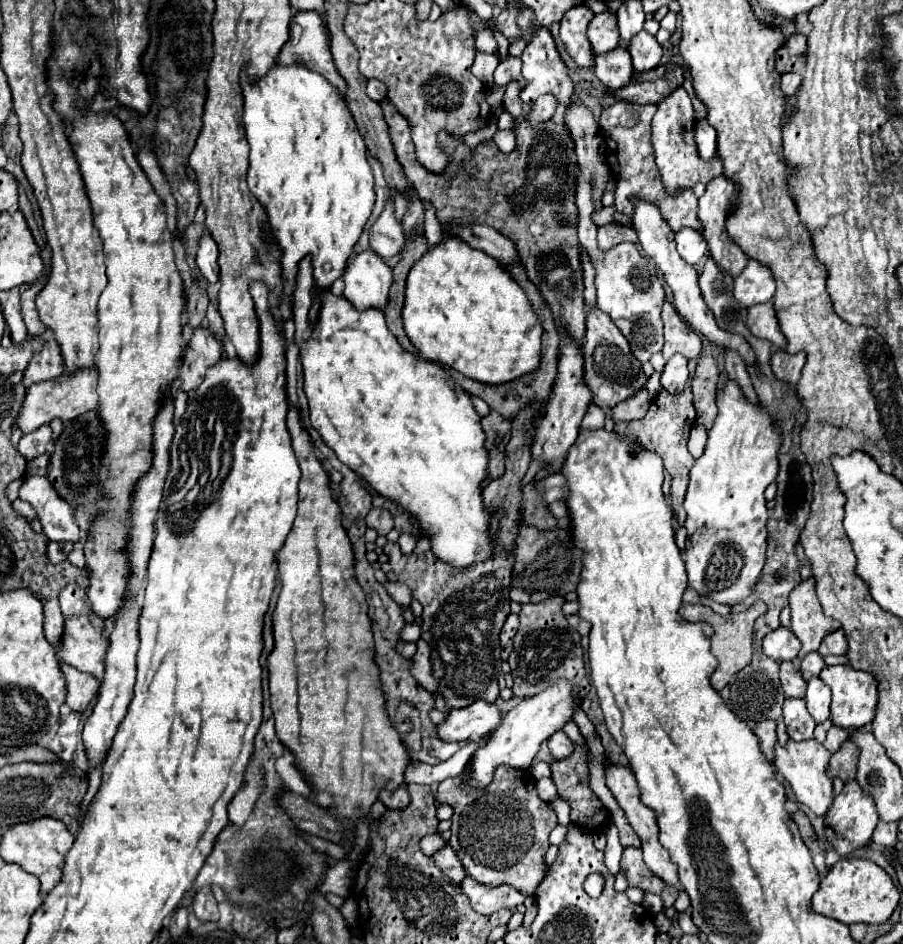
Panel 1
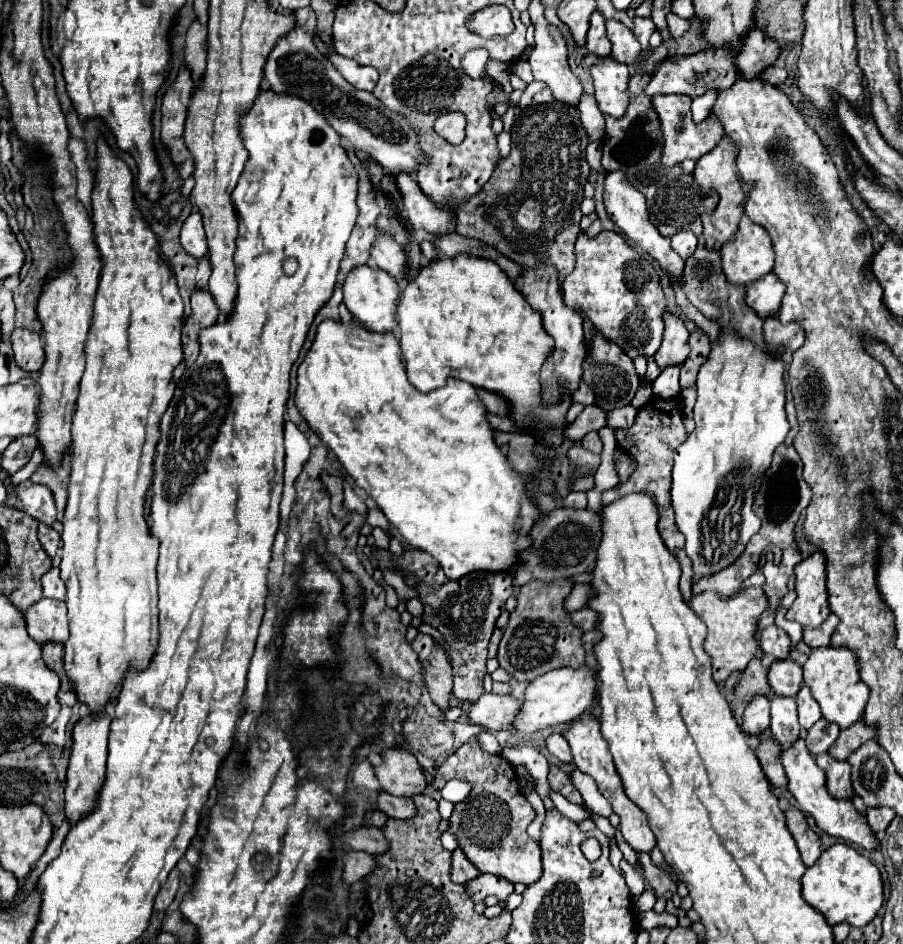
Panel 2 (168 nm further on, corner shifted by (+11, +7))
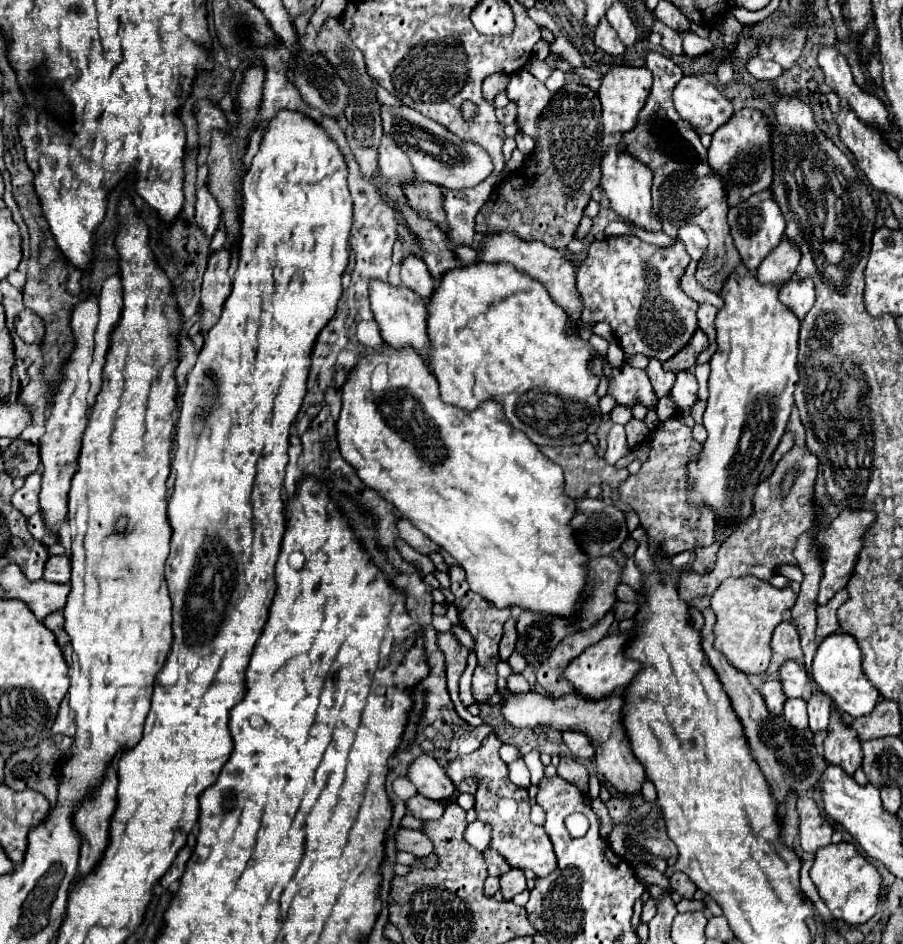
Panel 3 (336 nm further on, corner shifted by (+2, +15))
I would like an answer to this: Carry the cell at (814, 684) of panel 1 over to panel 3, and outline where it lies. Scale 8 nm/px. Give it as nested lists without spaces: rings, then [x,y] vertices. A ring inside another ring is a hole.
[[[816,690],[808,700],[808,716],[810,716],[810,730],[826,730],[830,722],[830,708],[832,700],[824,692]]]

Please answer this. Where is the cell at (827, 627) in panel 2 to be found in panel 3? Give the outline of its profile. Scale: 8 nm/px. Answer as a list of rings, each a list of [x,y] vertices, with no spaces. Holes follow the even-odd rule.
[[[842,590],[842,592],[838,592],[838,594],[830,600],[830,604],[826,604],[826,606],[818,606],[818,608],[816,608],[816,616],[818,616],[816,636],[826,638],[826,636],[838,632],[840,624],[838,624],[838,618],[836,618],[836,610],[838,610],[846,600],[848,600],[846,590]]]

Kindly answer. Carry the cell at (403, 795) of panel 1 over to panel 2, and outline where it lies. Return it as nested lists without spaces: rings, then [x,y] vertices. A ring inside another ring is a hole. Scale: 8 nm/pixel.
[[[387,792],[379,794],[379,810],[385,812],[387,816],[399,818],[399,820],[407,820],[407,818],[415,816],[415,804],[411,798],[397,798]]]

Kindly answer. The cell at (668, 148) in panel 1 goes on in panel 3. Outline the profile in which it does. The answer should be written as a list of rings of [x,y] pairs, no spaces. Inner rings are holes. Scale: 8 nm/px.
[[[684,76],[676,84],[672,98],[676,112],[698,136],[714,134],[734,114],[730,100],[702,76]]]

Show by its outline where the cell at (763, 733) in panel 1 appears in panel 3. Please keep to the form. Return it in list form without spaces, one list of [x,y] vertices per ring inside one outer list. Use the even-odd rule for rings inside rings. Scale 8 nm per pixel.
[[[780,680],[764,682],[762,688],[760,688],[760,694],[764,696],[764,702],[766,702],[768,712],[774,714],[774,716],[780,716],[780,714],[782,714],[782,706],[784,706],[784,702],[786,702],[786,696],[784,696],[784,692],[782,692]]]

